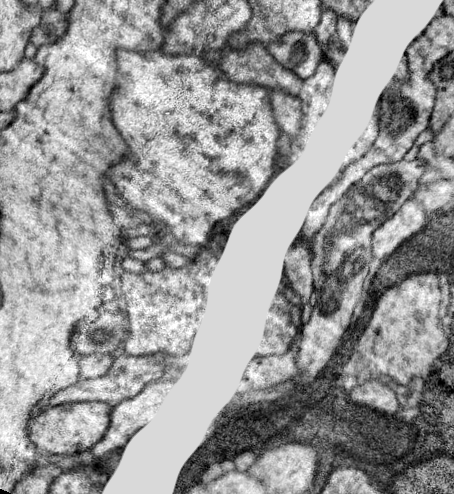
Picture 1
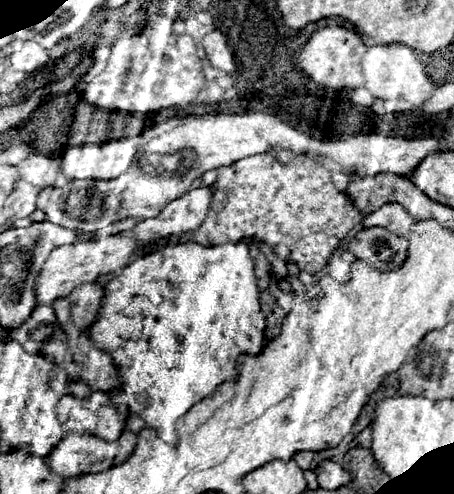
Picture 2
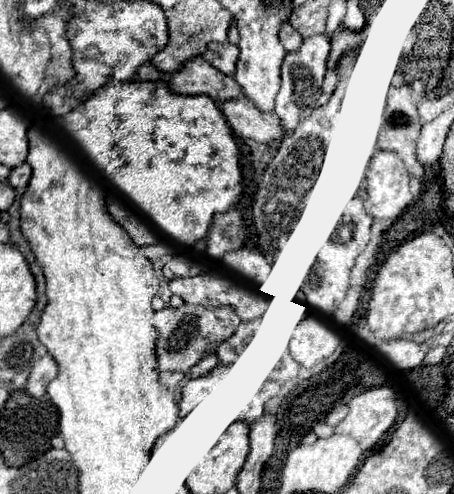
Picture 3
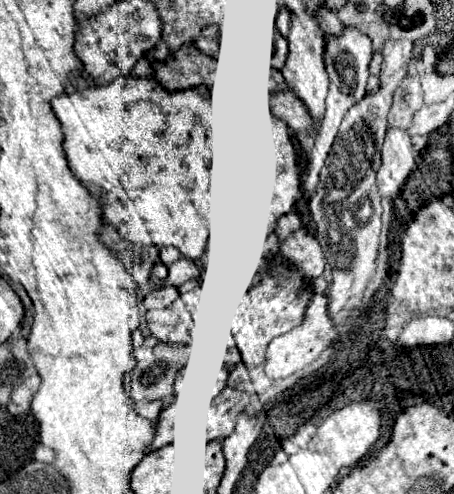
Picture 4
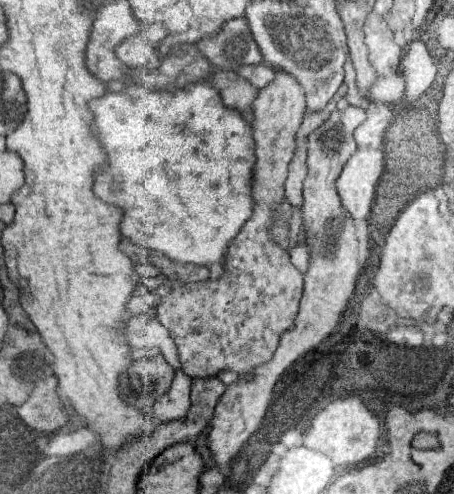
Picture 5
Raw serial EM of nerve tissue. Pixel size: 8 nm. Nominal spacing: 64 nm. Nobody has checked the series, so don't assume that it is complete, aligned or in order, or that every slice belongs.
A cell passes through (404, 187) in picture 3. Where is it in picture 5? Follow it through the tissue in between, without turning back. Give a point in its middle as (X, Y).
(356, 186)

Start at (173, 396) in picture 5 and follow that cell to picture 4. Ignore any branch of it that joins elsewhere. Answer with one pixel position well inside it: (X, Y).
(151, 411)

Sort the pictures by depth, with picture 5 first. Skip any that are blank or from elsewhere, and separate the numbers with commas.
5, 2, 1, 4, 3

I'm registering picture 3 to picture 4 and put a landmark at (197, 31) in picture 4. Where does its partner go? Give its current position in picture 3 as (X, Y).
(197, 40)

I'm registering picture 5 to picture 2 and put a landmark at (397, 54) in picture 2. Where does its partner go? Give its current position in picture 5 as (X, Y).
(315, 488)

